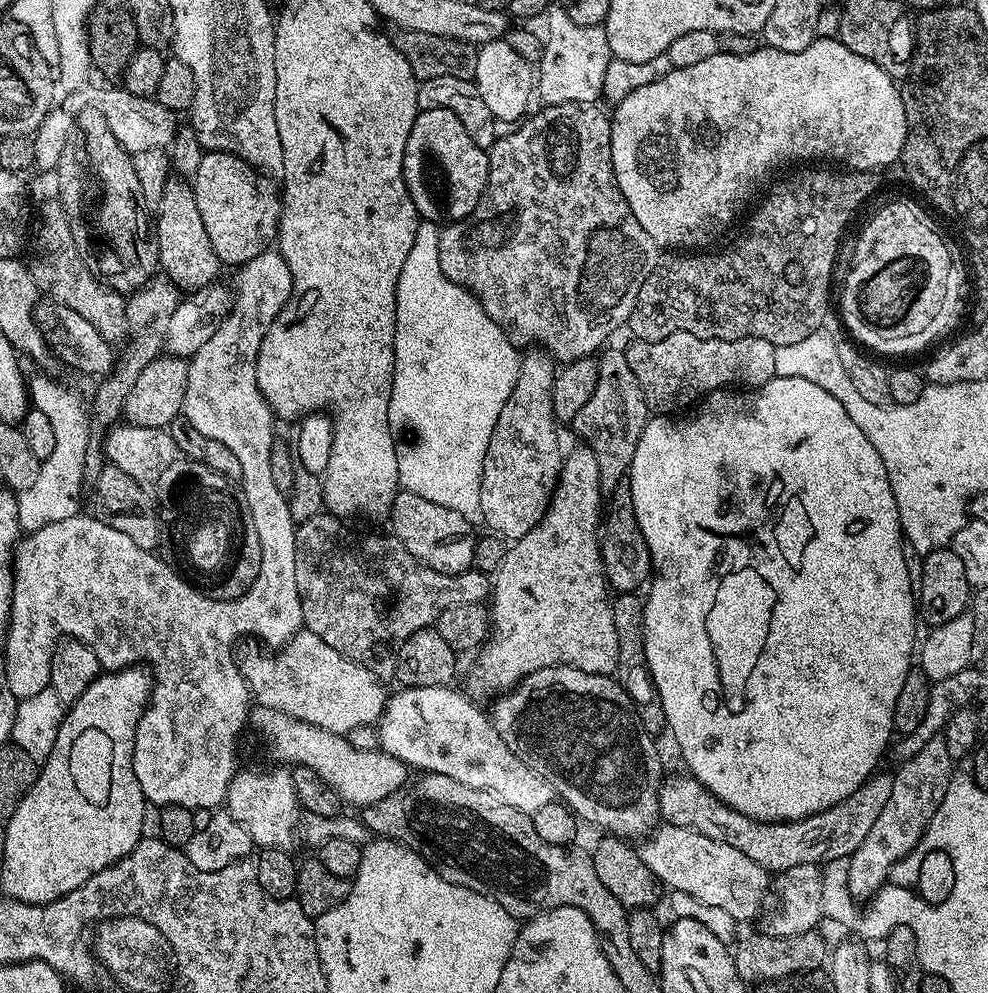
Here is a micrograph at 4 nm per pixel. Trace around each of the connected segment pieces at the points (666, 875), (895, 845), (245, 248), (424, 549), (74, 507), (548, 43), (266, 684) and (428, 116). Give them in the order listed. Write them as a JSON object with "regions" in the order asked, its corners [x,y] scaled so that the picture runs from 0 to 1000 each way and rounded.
{"regions":[[[[677,829],[665,833],[649,850],[652,851],[647,851],[646,857],[650,868],[658,872],[673,895],[681,894],[717,914],[726,914],[741,926],[761,926],[774,917],[773,905],[779,902],[779,879],[767,868],[759,868],[751,856]]],[[[945,743],[941,747],[937,747],[937,751],[933,751],[933,755],[929,755],[929,759],[925,759],[925,763],[914,766],[910,772],[911,774],[906,774],[903,782],[901,805],[897,807],[897,812],[893,812],[893,820],[889,820],[889,824],[885,827],[881,840],[877,840],[872,852],[868,852],[868,856],[864,856],[862,861],[857,863],[858,895],[862,905],[867,908],[882,906],[890,894],[900,889],[902,882],[899,881],[902,880],[903,873],[910,866],[917,865],[930,852],[931,845],[933,847],[936,845],[941,824],[945,824],[945,820],[957,800],[957,792],[962,792],[966,780],[966,774],[964,774],[966,766],[962,755],[957,755],[957,747],[954,743]]],[[[207,152],[192,184],[200,202],[200,216],[204,216],[204,228],[209,228],[213,248],[217,248],[224,267],[248,266],[276,249],[285,212],[285,193],[276,178],[261,176],[255,166],[232,153]]],[[[405,493],[397,507],[396,524],[396,539],[405,544],[413,557],[432,572],[459,580],[479,571],[484,540],[478,537],[481,536],[480,529],[468,522],[464,514],[451,514],[451,510],[443,510],[443,506],[431,506],[431,502],[423,502],[423,497]]],[[[49,379],[31,380],[31,410],[43,413],[55,432],[55,453],[51,461],[40,464],[40,476],[30,493],[19,496],[18,524],[25,537],[43,534],[51,526],[63,526],[63,522],[82,519],[81,498],[85,495],[85,466],[91,434],[91,415],[81,408],[81,403],[73,395],[68,395],[61,387],[56,387]]],[[[558,3],[551,19],[557,27],[557,36],[552,37],[550,56],[543,68],[541,90],[550,106],[556,105],[600,105],[604,104],[611,92],[613,67],[621,58],[614,41],[610,25],[601,27],[589,26],[581,22],[566,3]]],[[[301,636],[278,659],[264,652],[258,644],[247,642],[240,648],[237,660],[251,688],[254,704],[258,708],[260,705],[264,714],[281,715],[314,731],[345,739],[356,739],[359,733],[368,733],[371,729],[380,730],[389,717],[391,696],[381,686],[384,685],[382,678],[352,665],[338,655],[338,651],[330,651],[317,636]]],[[[455,111],[422,112],[409,152],[409,182],[422,215],[433,224],[471,222],[484,207],[494,182],[494,154],[472,135]]]]}

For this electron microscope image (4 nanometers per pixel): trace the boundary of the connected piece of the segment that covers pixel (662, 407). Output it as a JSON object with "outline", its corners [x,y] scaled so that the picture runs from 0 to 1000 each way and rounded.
{"outline":[[[683,334],[669,342],[644,342],[637,350],[634,350],[638,373],[642,373],[642,381],[646,381],[648,392],[652,394],[652,402],[655,403],[657,412],[664,417],[687,416],[684,415],[687,411],[692,411],[695,407],[700,406],[703,408],[717,396],[725,395],[729,391],[740,392],[742,389],[748,389],[753,393],[770,391],[775,385],[779,385],[786,379],[783,373],[784,355],[785,347],[775,344],[775,340],[716,342],[693,334]]]}

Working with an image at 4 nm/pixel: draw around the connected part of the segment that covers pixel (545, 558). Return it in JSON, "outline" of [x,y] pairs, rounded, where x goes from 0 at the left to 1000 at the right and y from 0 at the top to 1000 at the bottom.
{"outline":[[[584,449],[576,459],[574,456],[570,460],[567,480],[553,518],[545,530],[536,534],[536,538],[521,545],[511,555],[508,570],[500,577],[500,587],[496,592],[496,644],[481,662],[482,674],[478,677],[488,696],[509,699],[540,679],[540,675],[562,669],[581,671],[585,675],[593,675],[593,679],[606,681],[619,681],[622,678],[626,638],[621,638],[617,596],[613,591],[607,561],[608,523],[605,461],[601,461],[595,451]]]}

